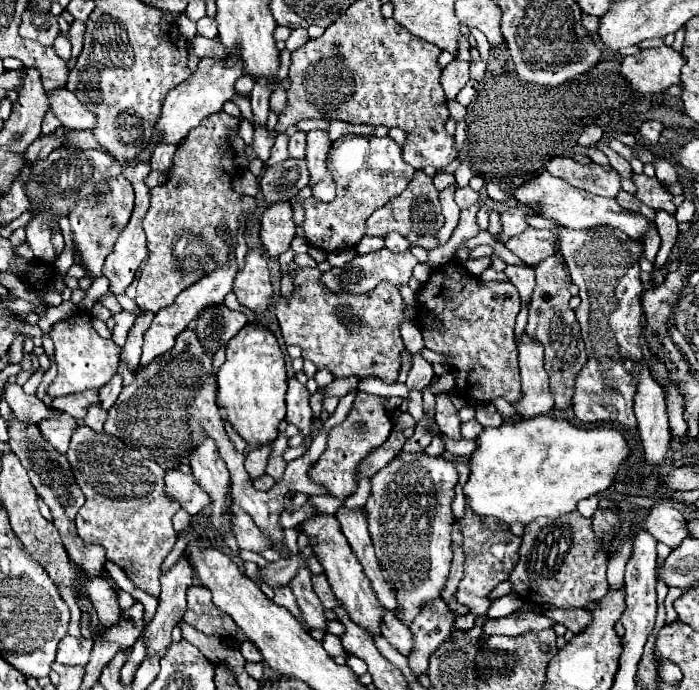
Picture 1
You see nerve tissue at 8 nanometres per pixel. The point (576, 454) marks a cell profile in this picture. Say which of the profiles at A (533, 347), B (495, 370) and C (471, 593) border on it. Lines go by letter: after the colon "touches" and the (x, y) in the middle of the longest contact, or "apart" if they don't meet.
A: touches (537, 415)
B: apart
C: touches (487, 518)

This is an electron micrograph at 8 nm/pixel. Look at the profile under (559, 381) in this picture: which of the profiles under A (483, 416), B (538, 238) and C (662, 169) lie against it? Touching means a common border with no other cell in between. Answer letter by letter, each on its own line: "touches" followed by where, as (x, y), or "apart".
A: apart
B: touches (544, 259)
C: apart

